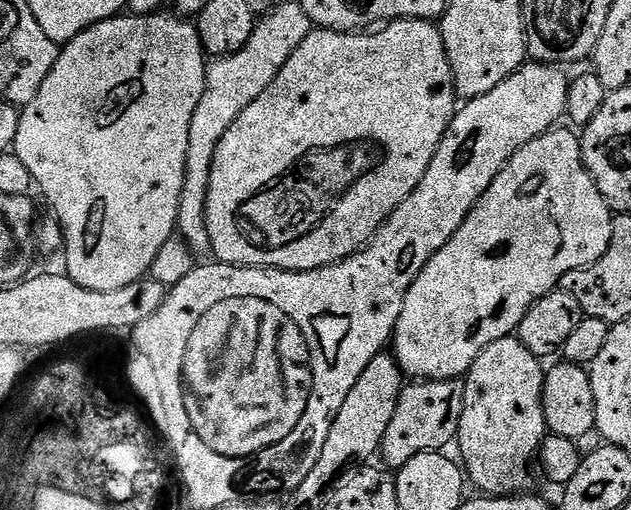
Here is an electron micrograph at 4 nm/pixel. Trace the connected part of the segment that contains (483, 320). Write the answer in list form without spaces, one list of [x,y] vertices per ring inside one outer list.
[[[548,130],[540,137],[528,141],[528,145],[524,145],[508,160],[504,169],[496,177],[496,181],[492,181],[492,185],[488,185],[488,189],[476,201],[476,205],[468,213],[464,225],[460,225],[460,229],[456,229],[456,233],[452,233],[452,241],[448,241],[448,245],[444,245],[444,249],[440,249],[434,254],[428,261],[428,265],[424,265],[424,269],[420,269],[416,281],[412,281],[412,285],[404,297],[404,309],[400,309],[400,321],[396,321],[394,326],[392,340],[392,354],[395,361],[398,362],[403,376],[414,381],[462,379],[476,361],[476,357],[480,357],[480,353],[484,353],[484,349],[488,349],[488,345],[492,345],[492,341],[511,338],[517,332],[520,321],[524,321],[524,313],[528,313],[528,309],[532,309],[532,305],[536,301],[540,301],[540,297],[555,290],[565,275],[578,271],[582,267],[592,266],[600,257],[604,257],[604,253],[608,253],[608,245],[612,241],[614,215],[604,201],[596,181],[592,181],[592,177],[582,163],[582,145],[579,136],[573,130],[570,130],[571,132],[558,130]]]

